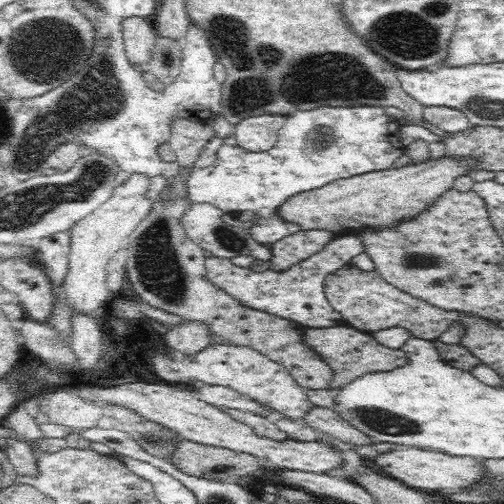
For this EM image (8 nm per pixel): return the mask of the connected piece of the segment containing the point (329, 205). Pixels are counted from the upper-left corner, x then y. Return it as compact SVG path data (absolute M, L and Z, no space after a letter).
M440 158L434 162L404 166L404 168L384 169L335 180L324 187L305 191L275 208L275 220L295 224L304 229L328 229L342 232L346 229L362 227L387 227L398 219L413 216L444 190L452 188L454 180L465 172L465 162Z

